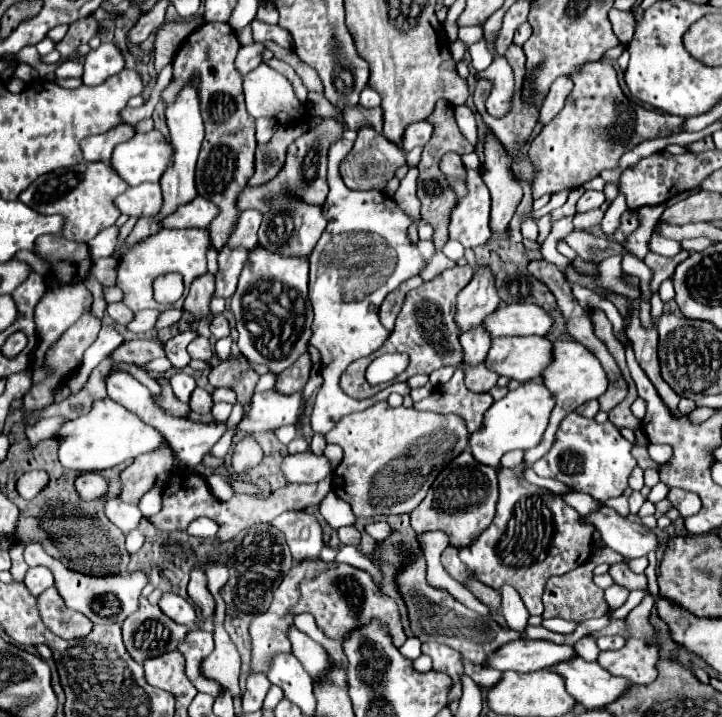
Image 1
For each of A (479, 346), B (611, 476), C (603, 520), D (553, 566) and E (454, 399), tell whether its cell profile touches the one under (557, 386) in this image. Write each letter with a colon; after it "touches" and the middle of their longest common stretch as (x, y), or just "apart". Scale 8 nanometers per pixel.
A: apart
B: touches (554, 438)
C: apart
D: touches (517, 473)
E: apart

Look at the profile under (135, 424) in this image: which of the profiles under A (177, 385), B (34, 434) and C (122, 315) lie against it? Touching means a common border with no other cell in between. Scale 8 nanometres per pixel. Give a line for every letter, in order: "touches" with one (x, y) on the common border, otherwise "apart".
A: apart
B: touches (58, 429)
C: apart

